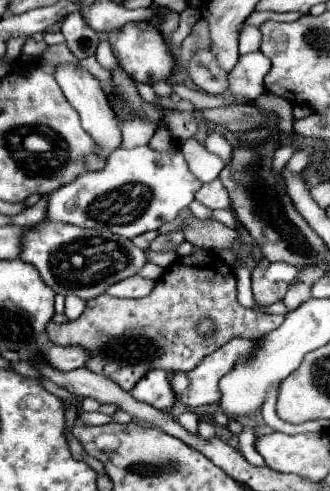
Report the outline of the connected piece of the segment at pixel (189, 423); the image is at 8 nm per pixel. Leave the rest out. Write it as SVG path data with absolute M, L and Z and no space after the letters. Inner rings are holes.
M184 412L184 414L180 414L178 416L178 422L186 428L186 430L190 430L190 432L198 432L198 416L194 414L194 412Z

